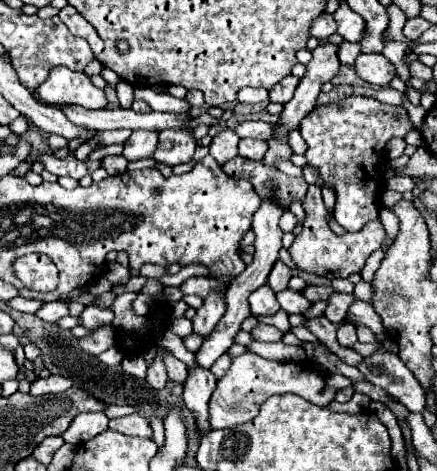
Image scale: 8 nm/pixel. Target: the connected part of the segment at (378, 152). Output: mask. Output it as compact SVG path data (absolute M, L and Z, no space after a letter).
M346 96L338 102L332 104L324 104L324 106L316 106L300 124L300 134L308 144L306 150L306 158L308 164L312 168L316 168L318 176L320 176L320 184L332 188L338 196L336 196L336 212L334 218L338 220L340 226L344 226L348 232L358 232L362 230L368 222L378 220L380 208L378 208L378 200L384 192L384 174L386 174L386 156L384 156L384 146L388 140L392 138L406 138L406 134L414 130L410 116L406 112L406 108L402 106L388 106L378 102L376 98L368 98L368 96Z

